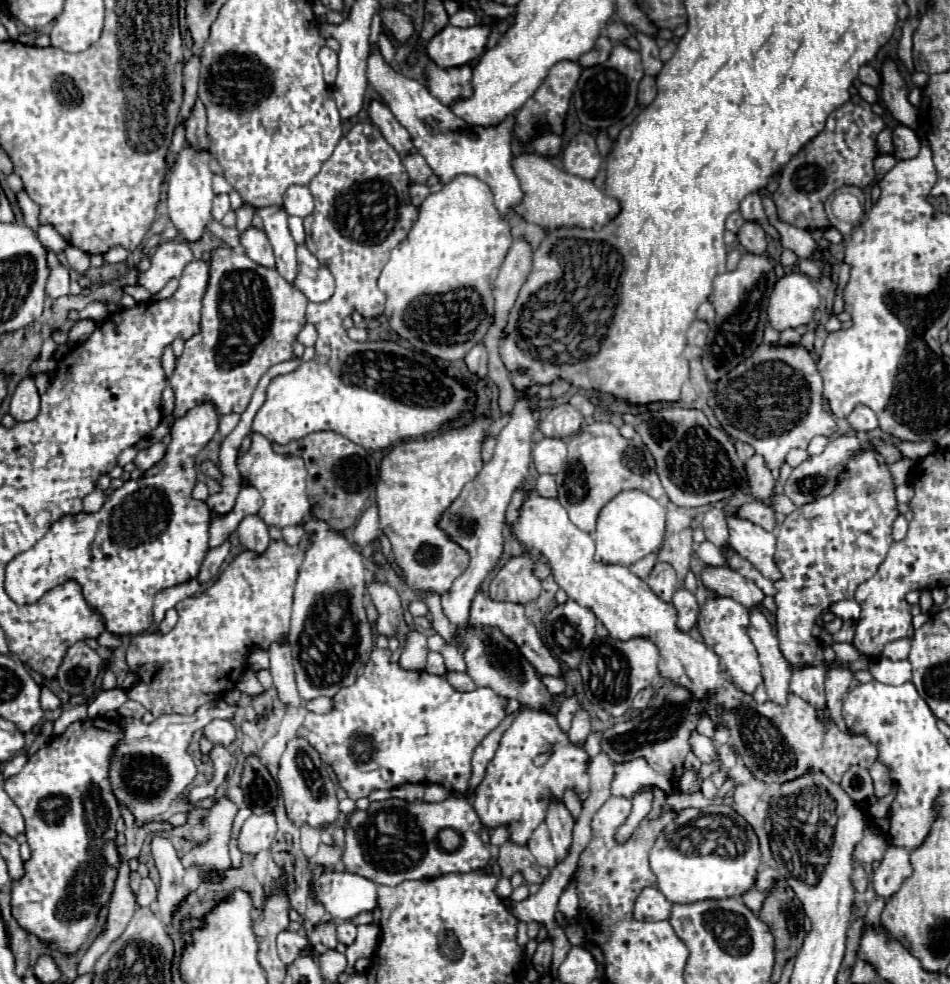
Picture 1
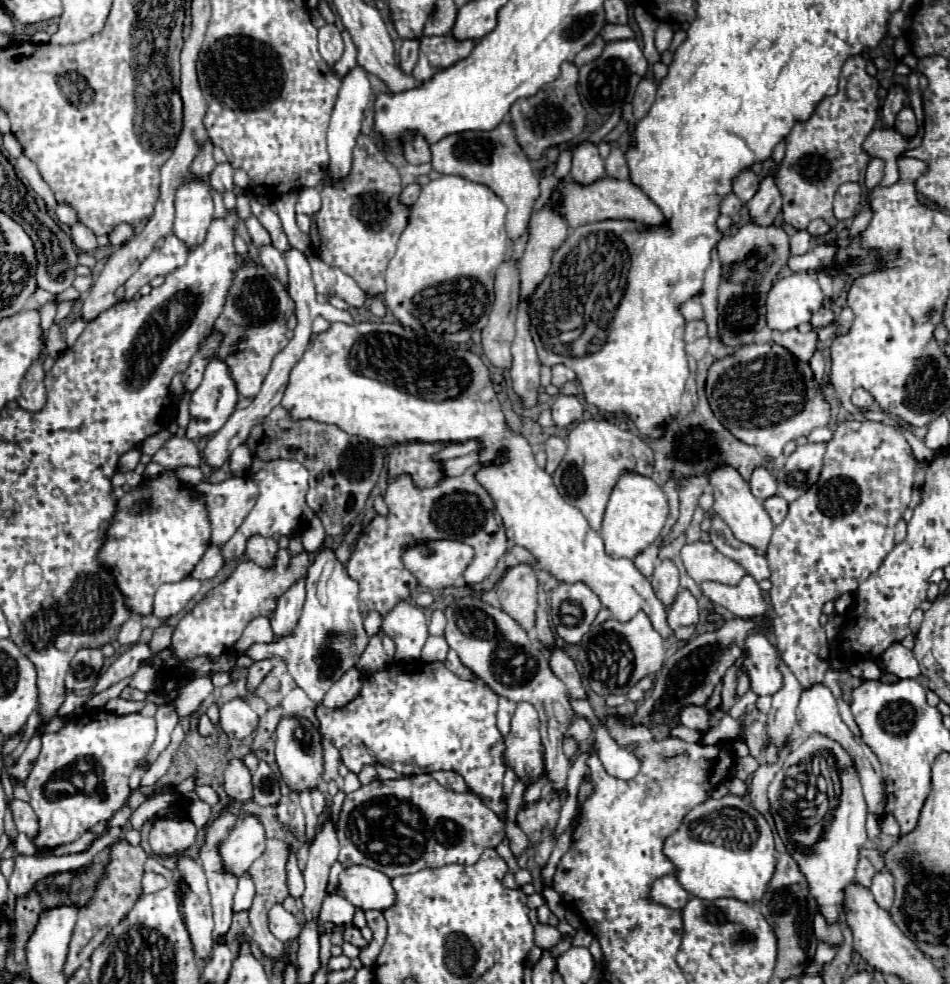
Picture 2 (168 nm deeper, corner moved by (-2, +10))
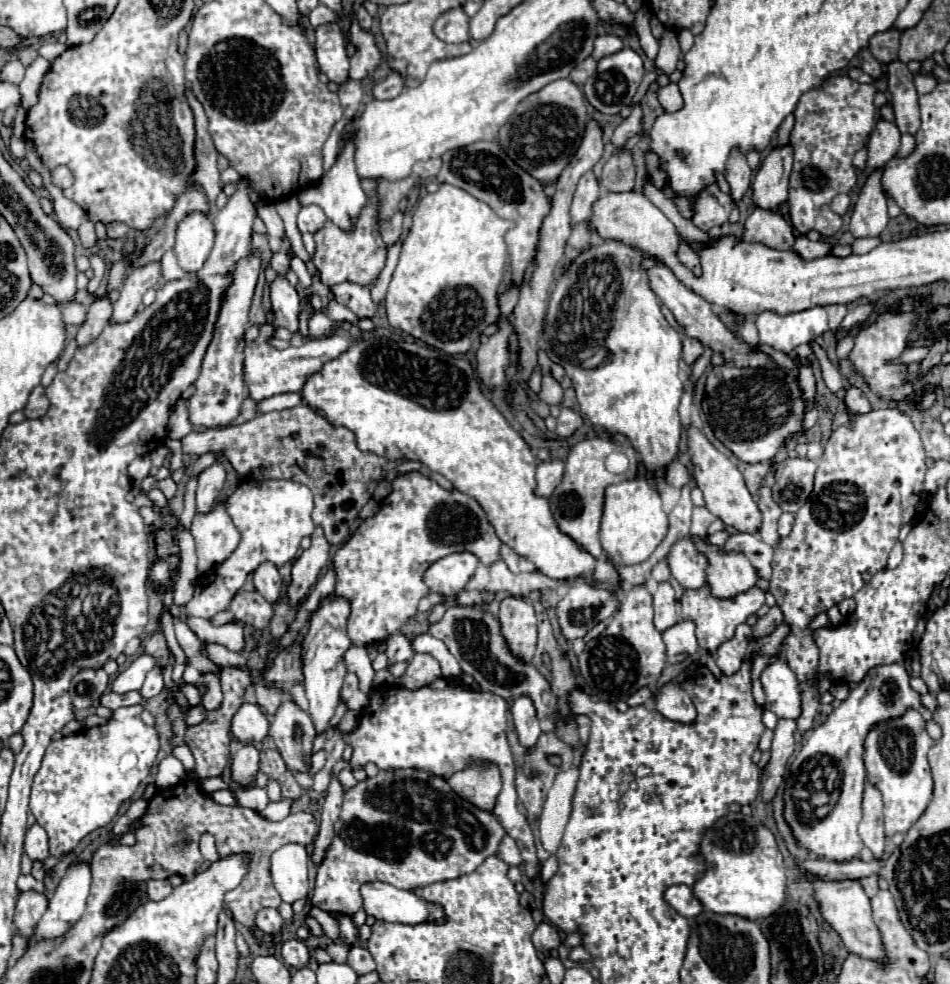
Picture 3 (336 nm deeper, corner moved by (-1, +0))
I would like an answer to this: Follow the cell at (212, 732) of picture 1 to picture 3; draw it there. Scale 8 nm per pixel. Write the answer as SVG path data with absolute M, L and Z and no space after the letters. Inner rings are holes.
M243 704L231 720L231 734L243 744L257 744L267 736L267 716L257 704Z

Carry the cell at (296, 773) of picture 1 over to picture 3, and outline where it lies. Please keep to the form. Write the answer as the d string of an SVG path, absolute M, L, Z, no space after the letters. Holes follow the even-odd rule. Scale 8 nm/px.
M295 702L281 704L271 720L269 734L291 772L309 772L313 738L317 732L303 708L299 708Z

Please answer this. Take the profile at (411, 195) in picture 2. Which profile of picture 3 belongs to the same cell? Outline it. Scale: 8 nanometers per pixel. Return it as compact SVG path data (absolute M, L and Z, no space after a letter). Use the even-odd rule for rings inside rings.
M395 212L383 230L383 240L387 242L387 246L397 242L397 238L401 236L401 224L403 224L403 212Z

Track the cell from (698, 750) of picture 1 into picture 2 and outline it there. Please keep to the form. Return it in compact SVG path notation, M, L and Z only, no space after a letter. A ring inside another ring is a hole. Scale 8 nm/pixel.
M682 708L680 722L686 728L696 728L696 730L706 730L708 728L708 712L706 708Z

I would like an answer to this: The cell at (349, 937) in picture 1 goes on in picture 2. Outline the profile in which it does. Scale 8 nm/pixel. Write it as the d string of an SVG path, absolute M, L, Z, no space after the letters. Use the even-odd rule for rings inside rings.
M348 926L348 928L344 930L344 942L350 942L350 944L358 946L360 950L368 946L368 940L362 938L362 934L360 934L360 930L358 930L356 926Z

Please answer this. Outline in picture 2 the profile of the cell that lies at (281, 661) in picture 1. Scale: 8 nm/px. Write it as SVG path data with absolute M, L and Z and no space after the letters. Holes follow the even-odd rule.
M302 578L302 580L298 580L298 584L294 584L294 588L288 588L278 598L278 606L272 616L274 634L286 636L286 634L294 632L294 628L298 624L298 616L302 612L304 598L306 598L306 588L304 588L304 578Z

